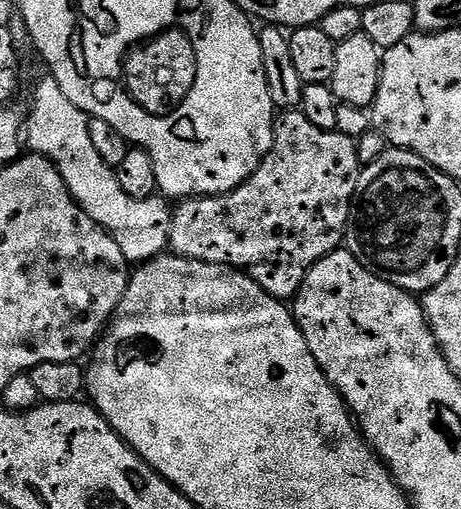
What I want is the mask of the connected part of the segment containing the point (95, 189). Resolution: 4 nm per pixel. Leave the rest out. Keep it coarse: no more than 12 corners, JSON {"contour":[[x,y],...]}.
{"contour":[[45,75],[23,125],[130,263],[169,249],[161,195],[131,199],[91,144],[89,114]]}

